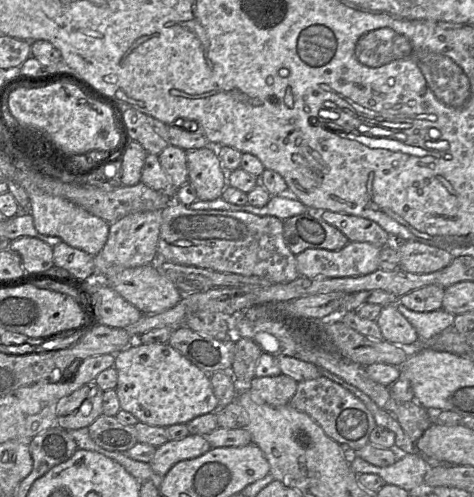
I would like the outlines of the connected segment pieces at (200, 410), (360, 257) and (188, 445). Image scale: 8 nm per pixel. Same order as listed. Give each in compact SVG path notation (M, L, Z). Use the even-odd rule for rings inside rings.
M135 342L115 355L113 367L118 380L115 388L120 408L150 426L186 424L192 419L216 412L219 402L213 393L210 375L192 364L168 343Z
M352 241L335 251L309 248L296 255L296 266L299 276L309 279L362 276L380 268L381 249Z
M189 434L182 440L168 441L157 447L149 464L156 474L164 477L178 462L199 457L210 449L211 446L204 436Z

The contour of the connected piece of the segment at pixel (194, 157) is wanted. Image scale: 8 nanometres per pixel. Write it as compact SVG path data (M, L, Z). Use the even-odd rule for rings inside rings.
M208 145L186 152L188 182L194 187L197 199L210 201L221 197L227 186L227 172L217 149Z

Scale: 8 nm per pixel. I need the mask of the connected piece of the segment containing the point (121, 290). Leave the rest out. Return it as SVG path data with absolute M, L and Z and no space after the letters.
M154 263L106 276L105 283L143 315L169 310L182 299L182 293L172 281L158 272Z

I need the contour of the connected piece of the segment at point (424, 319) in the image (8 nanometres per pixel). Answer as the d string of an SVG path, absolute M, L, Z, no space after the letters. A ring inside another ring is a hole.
M396 303L398 311L412 324L421 341L427 341L454 324L455 315L438 309L429 312L416 312Z

